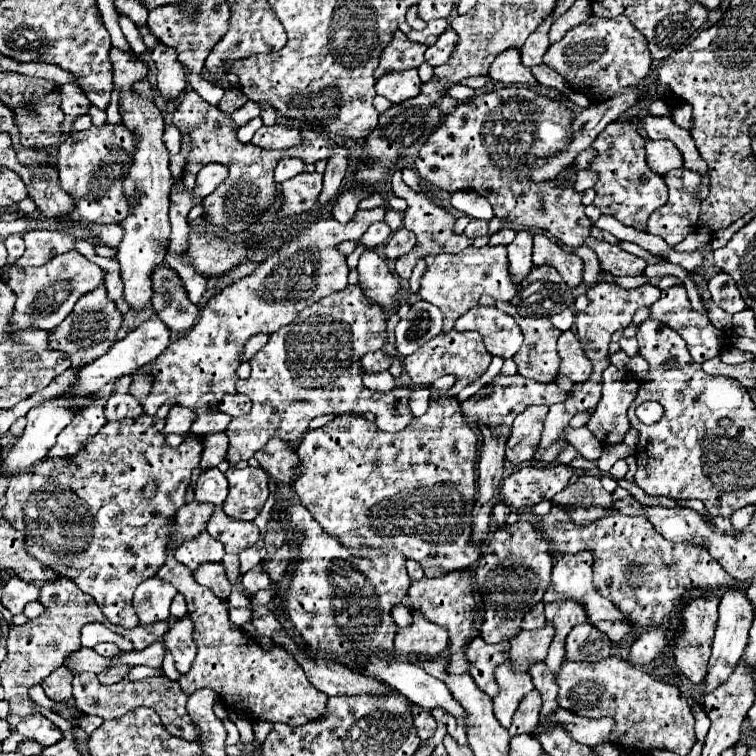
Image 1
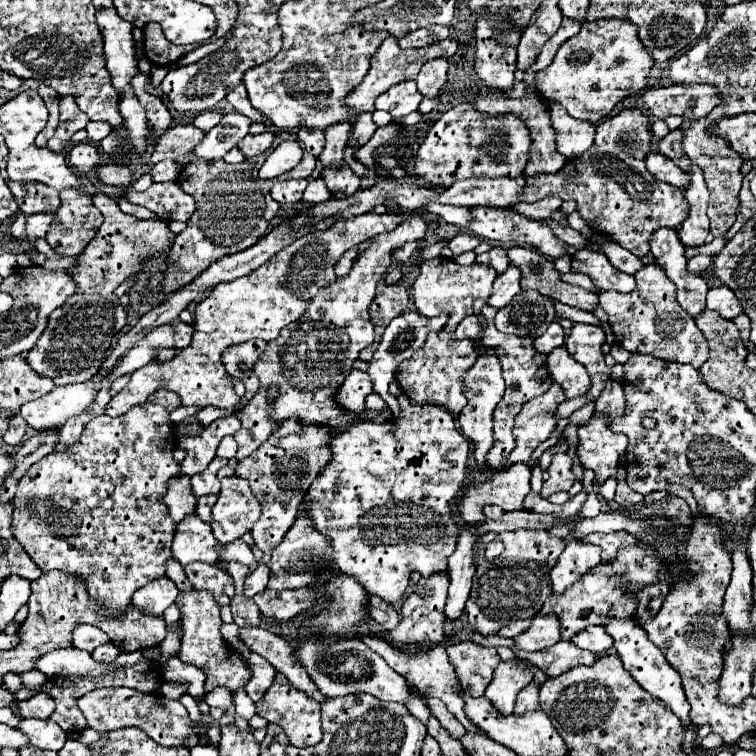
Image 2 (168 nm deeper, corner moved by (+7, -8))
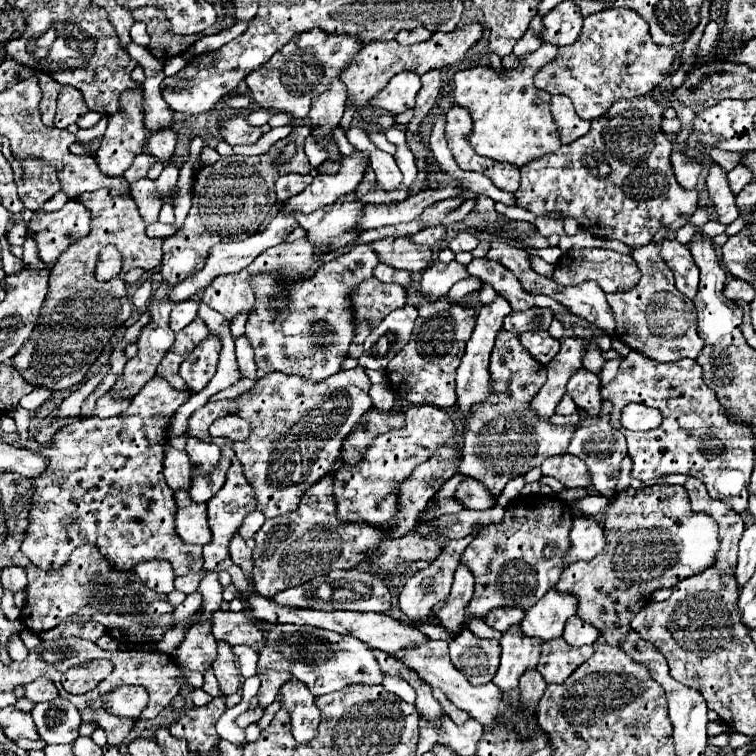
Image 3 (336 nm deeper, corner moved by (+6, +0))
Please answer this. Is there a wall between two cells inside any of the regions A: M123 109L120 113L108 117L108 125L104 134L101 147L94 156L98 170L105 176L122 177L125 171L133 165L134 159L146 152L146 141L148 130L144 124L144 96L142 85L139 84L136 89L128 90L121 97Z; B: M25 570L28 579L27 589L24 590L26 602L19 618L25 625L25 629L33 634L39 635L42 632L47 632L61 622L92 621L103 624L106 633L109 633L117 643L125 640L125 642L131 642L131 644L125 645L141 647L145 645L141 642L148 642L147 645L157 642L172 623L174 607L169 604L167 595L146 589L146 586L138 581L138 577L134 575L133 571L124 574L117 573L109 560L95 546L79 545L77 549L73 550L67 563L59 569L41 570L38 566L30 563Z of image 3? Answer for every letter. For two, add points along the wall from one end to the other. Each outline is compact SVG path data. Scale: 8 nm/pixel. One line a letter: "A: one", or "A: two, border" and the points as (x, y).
A: one
B: one

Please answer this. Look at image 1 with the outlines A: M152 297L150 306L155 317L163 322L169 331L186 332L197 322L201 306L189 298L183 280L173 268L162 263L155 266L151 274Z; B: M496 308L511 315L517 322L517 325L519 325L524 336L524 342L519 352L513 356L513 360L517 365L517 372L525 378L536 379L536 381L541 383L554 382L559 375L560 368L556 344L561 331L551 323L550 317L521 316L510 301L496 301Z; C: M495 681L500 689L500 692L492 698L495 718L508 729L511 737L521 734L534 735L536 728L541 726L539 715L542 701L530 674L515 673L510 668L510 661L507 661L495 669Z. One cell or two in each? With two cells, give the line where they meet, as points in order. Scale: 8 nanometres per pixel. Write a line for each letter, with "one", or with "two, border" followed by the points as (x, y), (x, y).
A: one
B: one
C: two, border (534, 689), (529, 691), (520, 700), (513, 712), (508, 728)

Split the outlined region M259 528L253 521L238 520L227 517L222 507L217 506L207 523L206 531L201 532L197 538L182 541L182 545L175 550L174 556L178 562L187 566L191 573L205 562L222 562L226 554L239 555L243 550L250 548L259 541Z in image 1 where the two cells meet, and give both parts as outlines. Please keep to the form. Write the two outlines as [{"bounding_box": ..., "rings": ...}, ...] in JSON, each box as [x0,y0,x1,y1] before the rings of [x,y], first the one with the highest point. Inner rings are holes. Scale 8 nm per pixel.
[{"bounding_box":[206,506,260,555],"rings":[[[217,506],[211,515],[206,532],[223,544],[226,554],[236,555],[257,544],[260,534],[259,528],[253,521],[227,517],[220,506]]]},{"bounding_box":[174,531,225,573],"rings":[[[206,531],[201,532],[197,538],[182,541],[182,545],[174,552],[175,559],[187,566],[191,573],[205,562],[222,562],[225,555],[223,544]]]}]

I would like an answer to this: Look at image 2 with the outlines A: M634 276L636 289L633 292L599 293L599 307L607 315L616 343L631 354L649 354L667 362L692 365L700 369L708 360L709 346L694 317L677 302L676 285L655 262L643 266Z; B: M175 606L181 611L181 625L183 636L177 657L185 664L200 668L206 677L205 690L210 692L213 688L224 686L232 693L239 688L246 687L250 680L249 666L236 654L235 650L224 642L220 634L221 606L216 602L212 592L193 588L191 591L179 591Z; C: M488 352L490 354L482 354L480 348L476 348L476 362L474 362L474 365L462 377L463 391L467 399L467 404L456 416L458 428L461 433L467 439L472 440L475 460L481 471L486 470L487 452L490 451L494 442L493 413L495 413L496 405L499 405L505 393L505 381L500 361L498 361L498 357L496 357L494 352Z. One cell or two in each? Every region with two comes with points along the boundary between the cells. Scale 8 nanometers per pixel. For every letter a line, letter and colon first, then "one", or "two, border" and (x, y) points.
A: one
B: one
C: one

